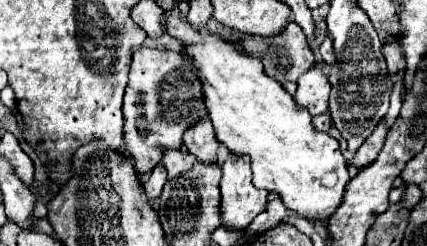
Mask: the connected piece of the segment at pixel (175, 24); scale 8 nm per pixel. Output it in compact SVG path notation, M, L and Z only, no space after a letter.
M166 17L166 31L184 45L182 55L192 61L192 67L196 67L196 75L202 83L204 105L214 123L216 139L224 143L234 155L250 157L254 187L276 193L284 201L284 205L296 211L300 217L312 217L326 225L328 217L340 207L344 187L350 179L338 141L332 139L328 133L320 133L312 127L310 113L302 107L296 107L292 95L288 95L276 79L264 73L264 65L260 59L244 55L242 51L238 51L236 45L222 39L220 35L194 29L182 17Z

